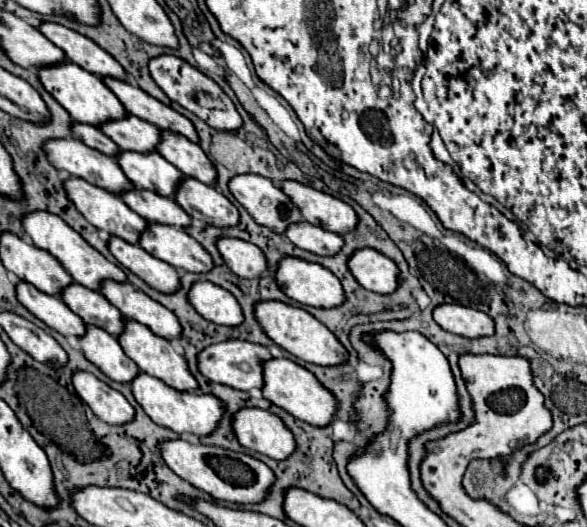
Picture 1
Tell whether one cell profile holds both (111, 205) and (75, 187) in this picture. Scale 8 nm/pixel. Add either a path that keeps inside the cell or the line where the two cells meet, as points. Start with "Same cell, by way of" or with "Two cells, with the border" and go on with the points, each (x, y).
Same cell, by way of (92, 200)

